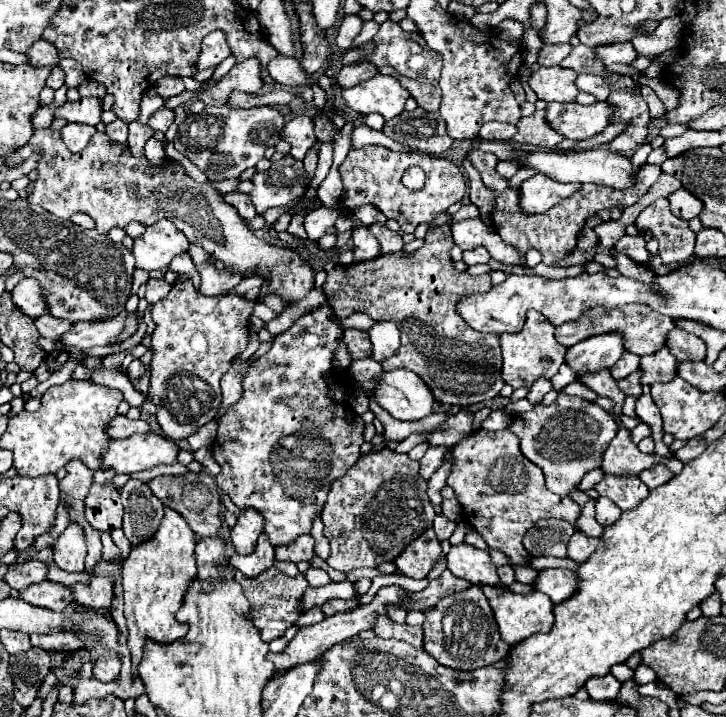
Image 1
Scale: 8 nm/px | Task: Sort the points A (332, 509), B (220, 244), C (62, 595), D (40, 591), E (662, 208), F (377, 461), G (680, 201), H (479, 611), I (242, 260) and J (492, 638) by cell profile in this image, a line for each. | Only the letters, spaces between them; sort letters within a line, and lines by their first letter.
A F
B I
C D
E
G
H J

